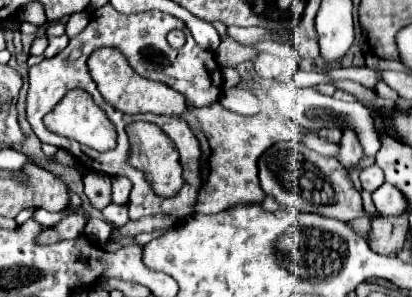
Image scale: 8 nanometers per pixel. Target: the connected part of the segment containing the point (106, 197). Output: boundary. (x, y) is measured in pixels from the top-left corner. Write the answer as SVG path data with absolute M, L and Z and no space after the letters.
M90 172L84 176L84 184L86 184L86 188L90 188L92 204L98 204L98 206L110 204L110 176Z

